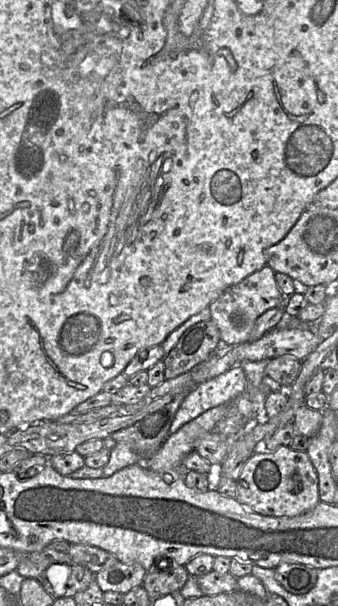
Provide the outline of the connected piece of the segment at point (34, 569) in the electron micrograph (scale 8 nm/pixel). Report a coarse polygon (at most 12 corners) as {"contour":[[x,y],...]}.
{"contour":[[50,547],[24,554],[16,571],[41,583],[53,564],[73,564]]}

